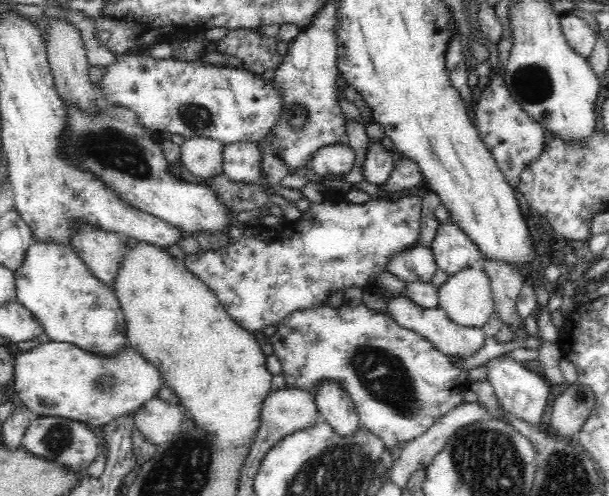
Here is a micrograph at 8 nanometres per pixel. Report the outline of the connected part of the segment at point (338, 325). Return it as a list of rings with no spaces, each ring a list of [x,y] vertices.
[[[364,304],[360,307],[342,305],[340,309],[332,309],[328,305],[317,305],[310,311],[296,310],[288,314],[278,325],[278,333],[271,337],[274,355],[282,363],[281,378],[285,377],[287,388],[302,389],[313,393],[320,381],[336,381],[341,389],[347,391],[355,406],[361,425],[382,440],[384,449],[416,439],[431,425],[446,415],[450,409],[463,403],[471,382],[466,383],[466,371],[483,367],[488,361],[499,358],[503,354],[517,348],[538,348],[539,341],[531,336],[520,338],[499,345],[492,337],[486,338],[484,347],[464,363],[452,363],[447,355],[436,349],[427,339],[415,331],[401,327],[389,314],[372,313]]]

